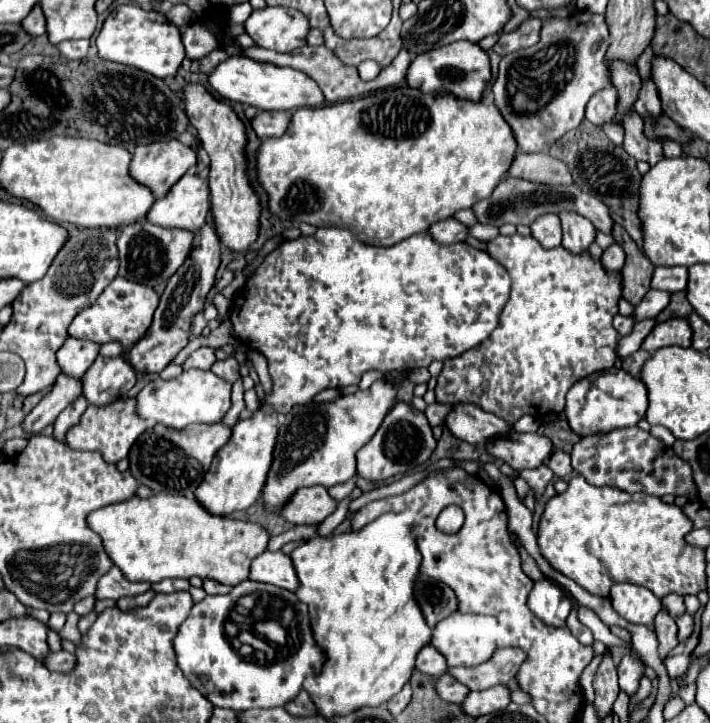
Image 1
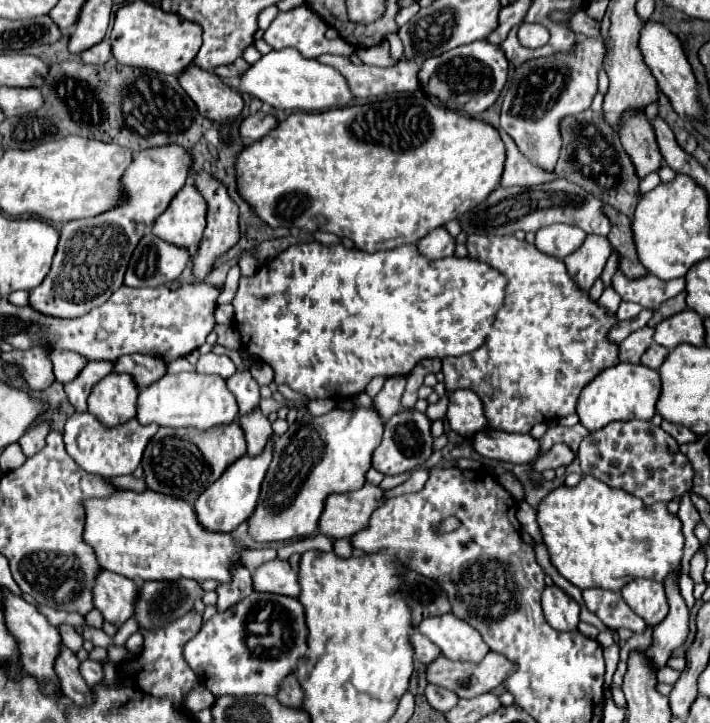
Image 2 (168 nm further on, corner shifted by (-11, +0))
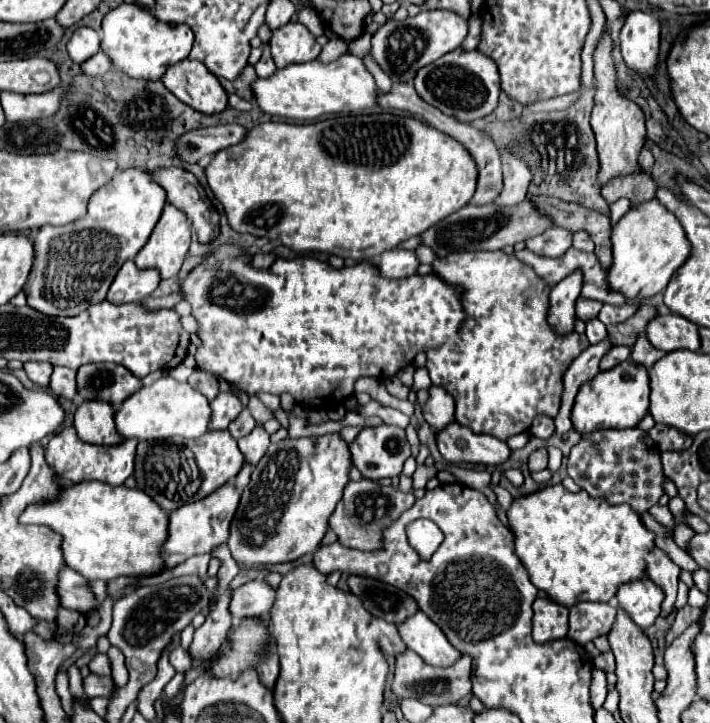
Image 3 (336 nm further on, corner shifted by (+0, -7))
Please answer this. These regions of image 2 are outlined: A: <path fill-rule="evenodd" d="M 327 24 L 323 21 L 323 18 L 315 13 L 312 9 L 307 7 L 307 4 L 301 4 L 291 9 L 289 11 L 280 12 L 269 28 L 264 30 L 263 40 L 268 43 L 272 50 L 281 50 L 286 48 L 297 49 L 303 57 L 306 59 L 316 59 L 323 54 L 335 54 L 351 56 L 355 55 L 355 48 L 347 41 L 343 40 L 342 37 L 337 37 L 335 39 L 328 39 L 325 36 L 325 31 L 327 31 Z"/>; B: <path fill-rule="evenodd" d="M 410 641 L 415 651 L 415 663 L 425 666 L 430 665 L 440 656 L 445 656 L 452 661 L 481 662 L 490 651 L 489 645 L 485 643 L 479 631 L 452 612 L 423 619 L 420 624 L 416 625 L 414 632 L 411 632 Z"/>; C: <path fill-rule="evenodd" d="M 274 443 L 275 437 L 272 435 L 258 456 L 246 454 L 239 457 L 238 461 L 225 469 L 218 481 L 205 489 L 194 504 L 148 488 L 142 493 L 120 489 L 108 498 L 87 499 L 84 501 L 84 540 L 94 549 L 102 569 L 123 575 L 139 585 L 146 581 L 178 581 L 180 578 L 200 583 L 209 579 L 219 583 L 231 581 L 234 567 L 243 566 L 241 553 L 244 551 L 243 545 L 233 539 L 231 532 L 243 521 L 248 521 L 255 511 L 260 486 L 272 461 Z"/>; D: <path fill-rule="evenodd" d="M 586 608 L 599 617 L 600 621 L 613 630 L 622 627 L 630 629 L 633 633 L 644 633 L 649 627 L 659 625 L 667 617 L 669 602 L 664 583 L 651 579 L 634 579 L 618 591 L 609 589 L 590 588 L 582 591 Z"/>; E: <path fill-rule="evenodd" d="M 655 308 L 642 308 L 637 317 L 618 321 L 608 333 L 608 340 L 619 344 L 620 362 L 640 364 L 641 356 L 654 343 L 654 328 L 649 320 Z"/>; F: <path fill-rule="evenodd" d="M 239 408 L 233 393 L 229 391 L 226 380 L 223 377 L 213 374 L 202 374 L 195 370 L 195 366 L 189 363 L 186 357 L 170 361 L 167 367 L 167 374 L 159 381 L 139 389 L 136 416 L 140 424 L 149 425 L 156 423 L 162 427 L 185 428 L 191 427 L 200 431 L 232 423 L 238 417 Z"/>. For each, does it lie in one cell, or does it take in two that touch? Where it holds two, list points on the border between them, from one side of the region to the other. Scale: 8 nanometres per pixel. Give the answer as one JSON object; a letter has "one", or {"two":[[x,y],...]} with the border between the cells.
{"A":"one","B":{"two":[[416,627],[435,645],[442,655]]},"C":{"two":[[194,504],[194,513],[204,527],[212,531],[230,532]]},"D":{"two":[[620,591],[624,601],[644,620],[647,626]]},"E":{"two":[[648,325],[631,332],[619,344]]},"F":{"two":[[195,372],[182,371],[167,374]]}}

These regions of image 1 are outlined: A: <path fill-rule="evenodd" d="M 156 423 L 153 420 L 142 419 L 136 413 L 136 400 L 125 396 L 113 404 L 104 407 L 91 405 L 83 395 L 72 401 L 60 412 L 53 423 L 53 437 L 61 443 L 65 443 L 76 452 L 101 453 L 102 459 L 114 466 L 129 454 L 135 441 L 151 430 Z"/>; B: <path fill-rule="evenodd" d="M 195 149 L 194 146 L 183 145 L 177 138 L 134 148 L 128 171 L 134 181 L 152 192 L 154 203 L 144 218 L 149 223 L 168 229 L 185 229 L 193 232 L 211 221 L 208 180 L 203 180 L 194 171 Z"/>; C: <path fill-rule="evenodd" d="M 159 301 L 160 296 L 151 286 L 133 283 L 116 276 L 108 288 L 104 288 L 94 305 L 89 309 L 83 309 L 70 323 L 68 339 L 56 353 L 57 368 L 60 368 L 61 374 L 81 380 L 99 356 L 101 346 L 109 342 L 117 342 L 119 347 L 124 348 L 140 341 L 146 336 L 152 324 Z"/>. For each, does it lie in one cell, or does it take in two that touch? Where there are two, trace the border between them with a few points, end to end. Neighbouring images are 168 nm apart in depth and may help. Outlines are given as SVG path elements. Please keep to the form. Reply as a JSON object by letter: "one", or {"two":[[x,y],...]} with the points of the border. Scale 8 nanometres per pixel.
{"A":{"two":[[89,404],[76,423],[64,433],[65,442]]},"B":{"two":[[193,170],[187,171],[163,196],[154,200]]},"C":{"two":[[69,336],[77,339],[91,340],[100,346]]}}

